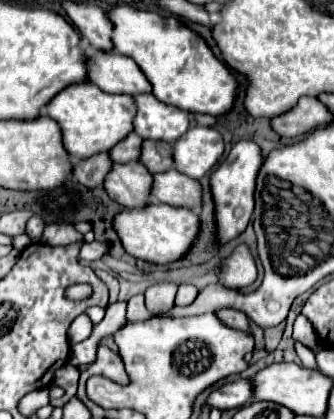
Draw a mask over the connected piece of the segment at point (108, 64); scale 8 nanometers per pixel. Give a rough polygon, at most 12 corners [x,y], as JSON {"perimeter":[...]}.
{"perimeter":[[88,57],[88,77],[106,93],[142,95],[152,85],[134,59]]}

